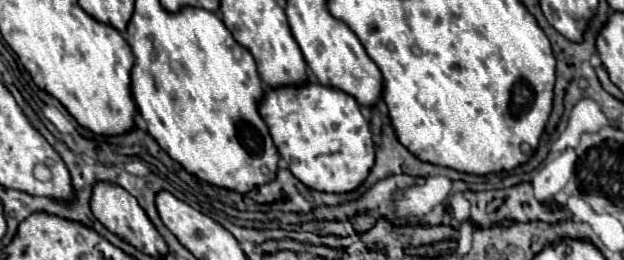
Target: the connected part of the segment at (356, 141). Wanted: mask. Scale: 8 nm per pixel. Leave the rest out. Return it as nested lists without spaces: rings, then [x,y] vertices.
[[[309,81],[303,85],[271,87],[259,101],[259,113],[289,171],[307,187],[343,193],[353,191],[367,177],[375,161],[375,143],[369,121],[349,93]]]

